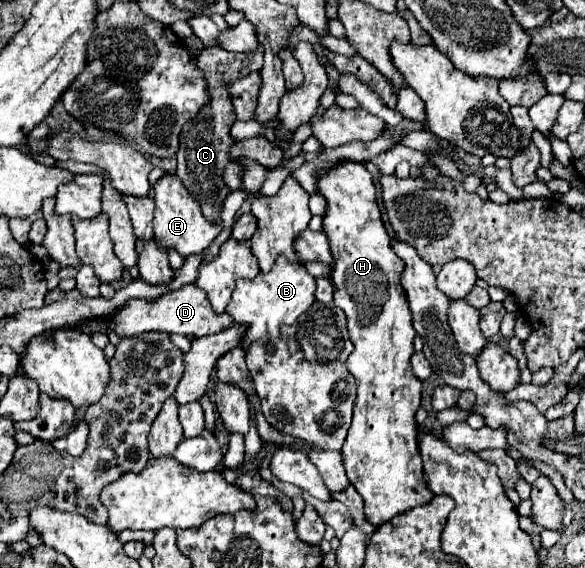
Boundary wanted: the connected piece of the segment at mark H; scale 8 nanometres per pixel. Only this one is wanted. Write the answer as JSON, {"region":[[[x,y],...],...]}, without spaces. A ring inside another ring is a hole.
{"region":[[[342,163],[332,171],[324,171],[318,179],[318,191],[328,201],[328,211],[324,215],[324,233],[330,239],[334,267],[332,267],[332,283],[334,283],[334,303],[348,317],[348,331],[354,343],[354,351],[350,353],[346,367],[356,379],[358,395],[354,401],[354,419],[348,429],[348,437],[342,447],[342,461],[346,475],[354,489],[364,497],[364,515],[366,519],[378,527],[388,519],[424,505],[432,501],[432,491],[428,491],[422,459],[418,453],[418,423],[414,419],[420,407],[422,383],[412,375],[410,357],[414,353],[414,337],[416,331],[412,327],[408,297],[400,287],[400,273],[404,263],[390,247],[390,235],[382,223],[382,215],[376,201],[376,187],[372,183],[372,175],[366,171],[364,163]]]}

